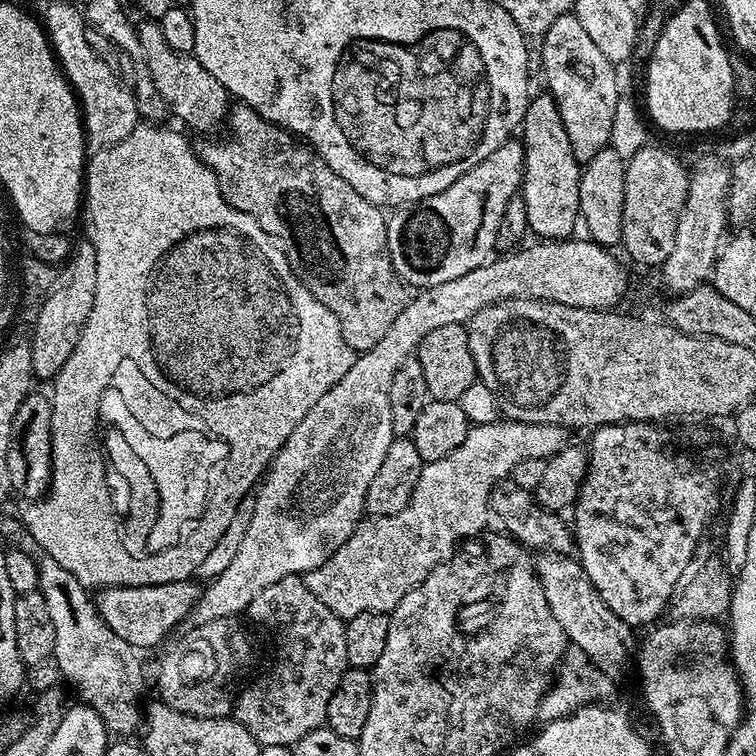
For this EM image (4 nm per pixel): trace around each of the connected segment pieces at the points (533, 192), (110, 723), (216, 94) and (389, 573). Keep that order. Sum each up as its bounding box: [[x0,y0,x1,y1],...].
[[522,94,582,242],[38,555,142,738],[136,22,230,134],[302,418,566,622]]

